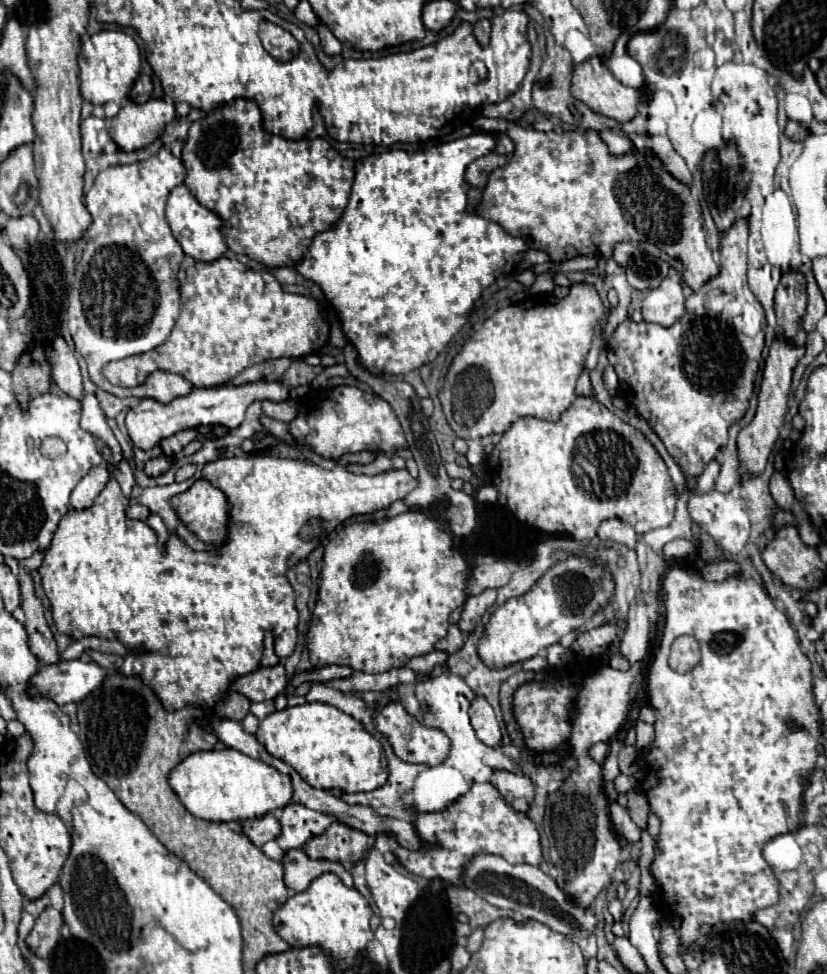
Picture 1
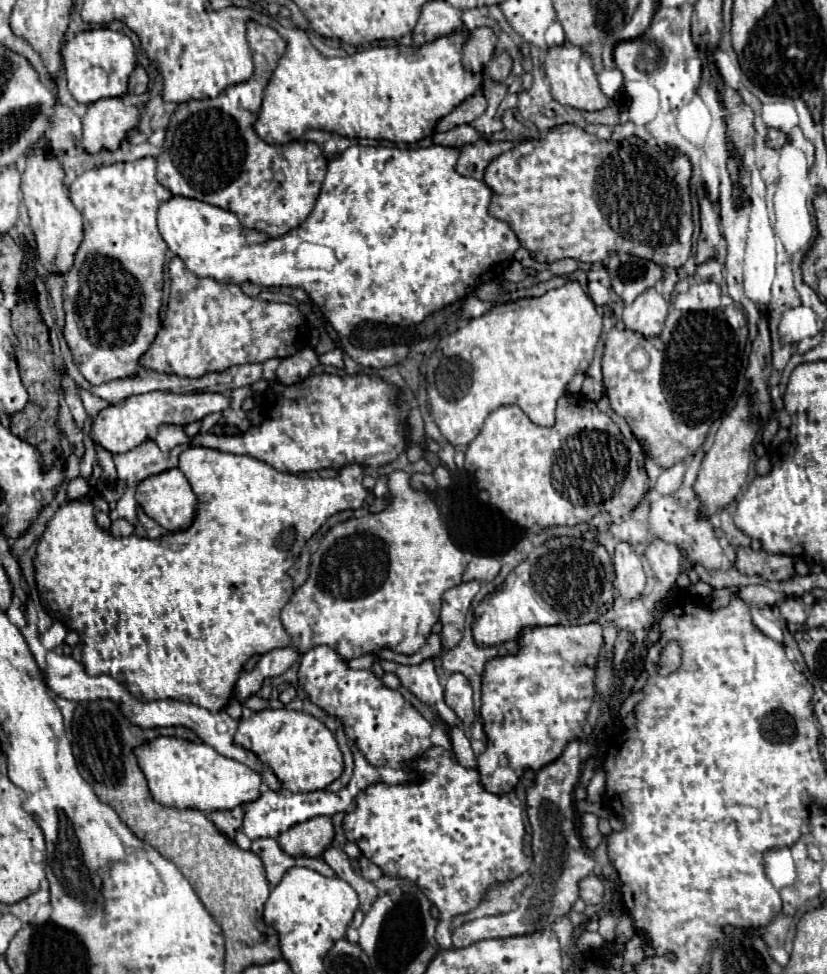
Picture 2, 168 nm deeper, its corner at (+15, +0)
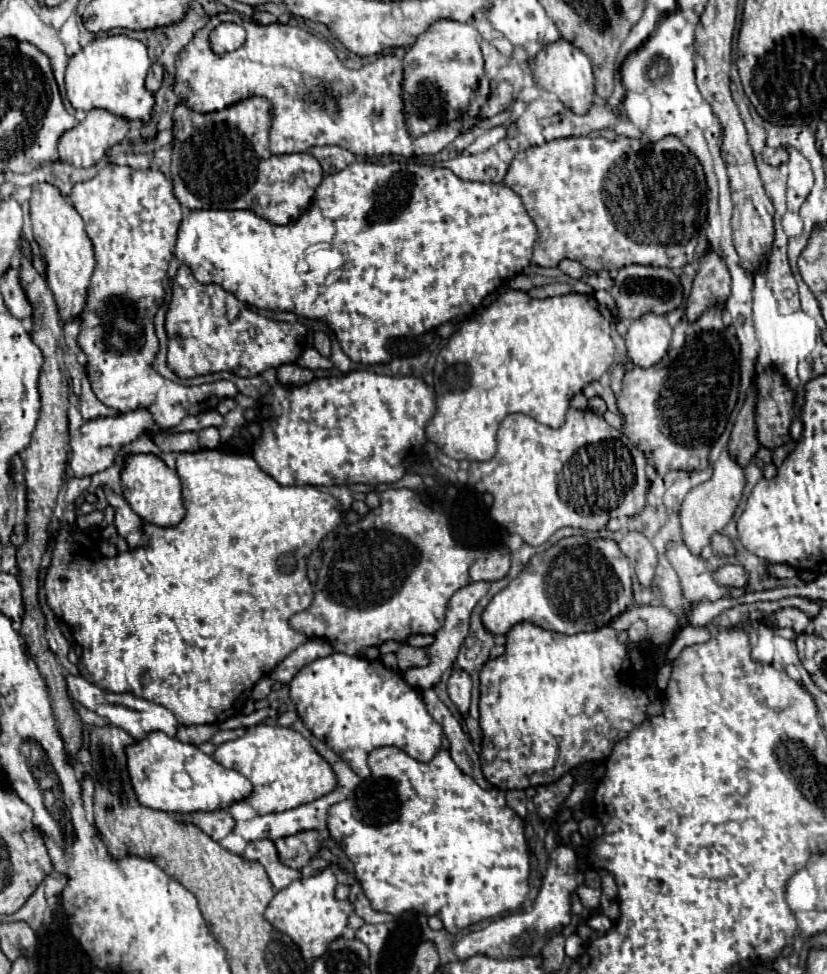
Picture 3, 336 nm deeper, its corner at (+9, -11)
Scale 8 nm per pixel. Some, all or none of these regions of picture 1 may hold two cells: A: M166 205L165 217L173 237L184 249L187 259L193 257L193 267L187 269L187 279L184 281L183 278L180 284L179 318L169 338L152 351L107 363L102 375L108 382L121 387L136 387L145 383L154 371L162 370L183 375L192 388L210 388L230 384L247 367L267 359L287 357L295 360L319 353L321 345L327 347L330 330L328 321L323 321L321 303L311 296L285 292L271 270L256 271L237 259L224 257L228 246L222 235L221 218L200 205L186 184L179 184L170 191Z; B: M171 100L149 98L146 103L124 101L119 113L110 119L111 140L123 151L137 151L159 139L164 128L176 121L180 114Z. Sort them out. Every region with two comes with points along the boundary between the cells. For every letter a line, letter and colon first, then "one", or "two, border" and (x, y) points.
A: two, border (222, 256), (210, 261), (193, 261)
B: one

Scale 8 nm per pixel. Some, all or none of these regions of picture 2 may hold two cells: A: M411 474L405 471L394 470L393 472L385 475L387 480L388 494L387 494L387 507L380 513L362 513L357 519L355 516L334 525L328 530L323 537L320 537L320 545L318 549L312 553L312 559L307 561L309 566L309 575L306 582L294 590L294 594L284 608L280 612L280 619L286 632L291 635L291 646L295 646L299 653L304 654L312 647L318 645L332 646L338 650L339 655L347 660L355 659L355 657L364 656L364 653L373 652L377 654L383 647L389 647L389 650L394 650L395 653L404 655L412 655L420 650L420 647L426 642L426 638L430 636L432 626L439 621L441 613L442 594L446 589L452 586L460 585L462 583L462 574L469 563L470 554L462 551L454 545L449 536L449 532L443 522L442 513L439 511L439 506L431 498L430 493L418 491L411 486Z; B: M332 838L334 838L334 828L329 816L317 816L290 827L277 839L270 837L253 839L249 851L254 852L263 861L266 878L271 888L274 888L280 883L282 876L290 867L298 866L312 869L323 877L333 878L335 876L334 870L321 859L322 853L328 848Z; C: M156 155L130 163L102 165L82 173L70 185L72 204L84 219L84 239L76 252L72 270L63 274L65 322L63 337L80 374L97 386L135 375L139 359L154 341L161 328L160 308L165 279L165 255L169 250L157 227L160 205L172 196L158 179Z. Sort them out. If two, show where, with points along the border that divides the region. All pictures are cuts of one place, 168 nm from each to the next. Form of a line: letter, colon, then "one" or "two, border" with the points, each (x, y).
A: one
B: two, border (277, 839), (279, 846), (291, 856), (320, 858)
C: one

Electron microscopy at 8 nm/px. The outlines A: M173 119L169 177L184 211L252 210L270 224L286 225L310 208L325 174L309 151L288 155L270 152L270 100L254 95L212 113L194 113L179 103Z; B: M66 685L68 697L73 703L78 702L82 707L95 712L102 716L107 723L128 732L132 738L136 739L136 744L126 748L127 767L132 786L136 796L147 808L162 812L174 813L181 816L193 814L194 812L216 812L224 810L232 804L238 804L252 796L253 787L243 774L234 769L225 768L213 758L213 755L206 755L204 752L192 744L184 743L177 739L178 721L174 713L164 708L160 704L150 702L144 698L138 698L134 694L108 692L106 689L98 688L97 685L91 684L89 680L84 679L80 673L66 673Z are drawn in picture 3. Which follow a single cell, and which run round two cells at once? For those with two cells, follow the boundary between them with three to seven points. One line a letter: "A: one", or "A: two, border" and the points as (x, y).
A: one
B: two, border (176, 737), (167, 735), (162, 731), (151, 731), (137, 741)

